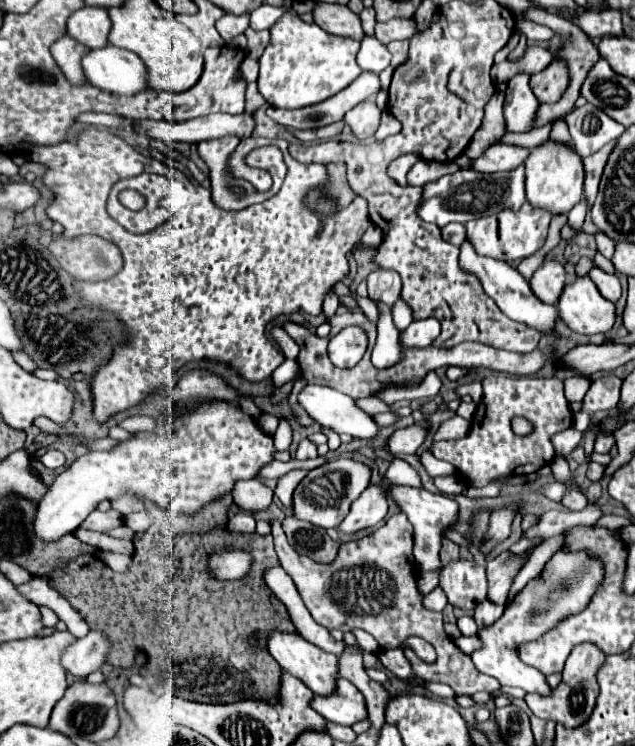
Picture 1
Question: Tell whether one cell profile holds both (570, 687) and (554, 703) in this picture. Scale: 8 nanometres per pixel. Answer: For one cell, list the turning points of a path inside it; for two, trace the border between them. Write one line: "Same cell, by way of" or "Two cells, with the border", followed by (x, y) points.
Same cell, by way of (559, 693)

